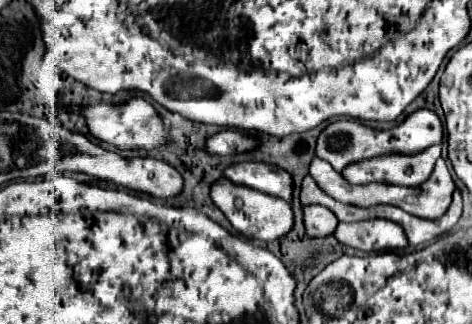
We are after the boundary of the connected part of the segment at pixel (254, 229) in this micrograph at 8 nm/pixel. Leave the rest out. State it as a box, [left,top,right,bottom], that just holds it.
[210,177,292,241]

